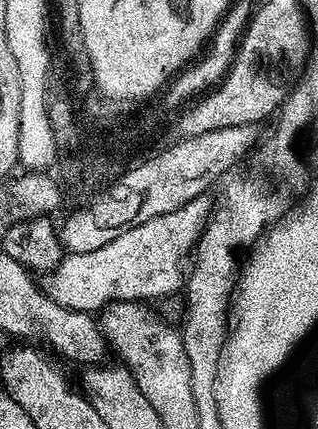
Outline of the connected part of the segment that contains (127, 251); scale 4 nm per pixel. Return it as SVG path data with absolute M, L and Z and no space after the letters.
M198 196L184 203L178 210L155 216L146 223L123 228L116 235L116 239L112 239L96 251L87 254L66 253L59 265L45 278L47 281L46 285L44 281L44 292L60 307L89 314L105 309L113 301L154 303L157 297L166 297L177 289L179 292L183 288L184 274L187 272L195 245L212 214L212 205L210 207L206 200L205 196Z

